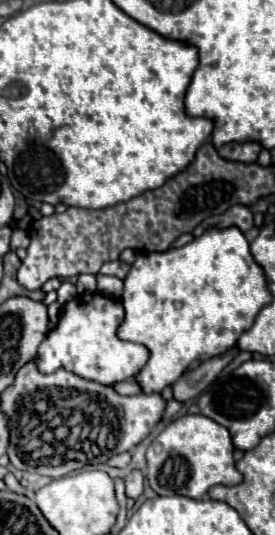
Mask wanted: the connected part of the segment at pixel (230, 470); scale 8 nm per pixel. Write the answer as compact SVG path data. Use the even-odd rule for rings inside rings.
M187 414L173 420L165 430L153 440L147 450L147 480L149 486L159 496L189 496L189 498L203 498L207 490L215 484L233 486L243 480L239 470L235 468L233 458L233 442L229 430L215 420L203 414Z

